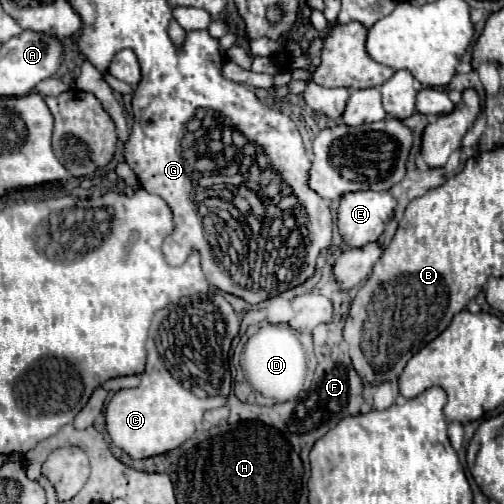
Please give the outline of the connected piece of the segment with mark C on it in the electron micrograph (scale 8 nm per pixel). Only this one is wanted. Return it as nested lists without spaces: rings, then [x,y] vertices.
[[[147,342],[147,366],[141,374],[141,384],[137,388],[119,390],[113,394],[105,408],[107,432],[113,444],[131,458],[141,460],[159,456],[189,440],[201,422],[203,412],[219,408],[219,402],[223,402],[223,398],[195,398],[191,390],[183,390],[183,386],[179,386],[179,382],[167,374],[167,366],[163,366],[163,358],[159,358],[155,342]]]

